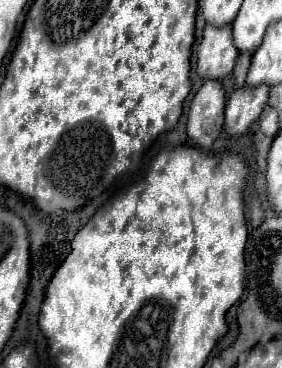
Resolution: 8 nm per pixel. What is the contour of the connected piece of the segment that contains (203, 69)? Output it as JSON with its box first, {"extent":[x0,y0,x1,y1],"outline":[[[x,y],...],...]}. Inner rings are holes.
{"extent":[197,25,239,79],"outline":[[[205,25],[197,49],[197,73],[203,79],[223,79],[233,71],[239,51],[233,45],[231,25]]]}

